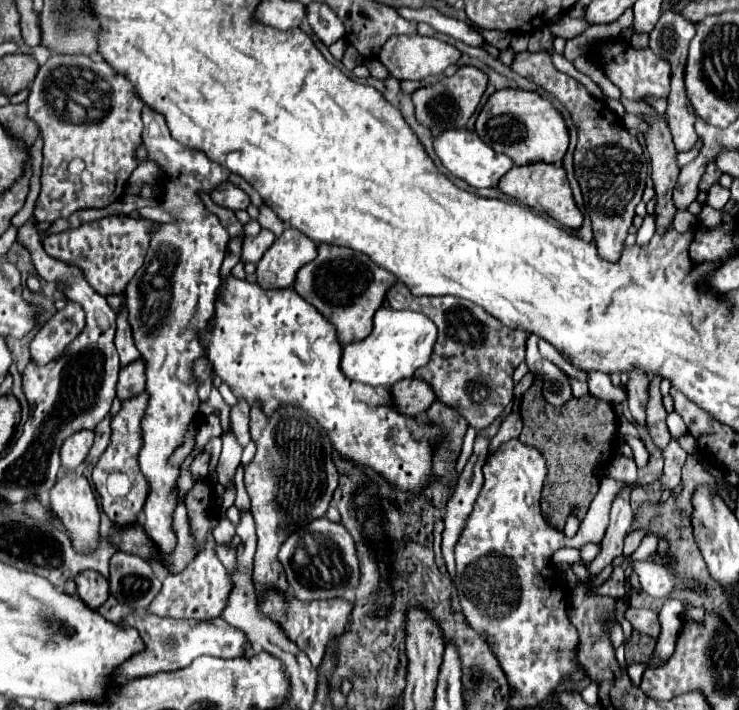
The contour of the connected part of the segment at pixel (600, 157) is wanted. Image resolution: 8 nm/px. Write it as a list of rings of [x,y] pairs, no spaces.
[[[548,50],[516,54],[512,70],[528,78],[530,82],[542,86],[548,94],[554,94],[570,112],[578,130],[578,144],[574,150],[574,170],[576,180],[584,194],[586,210],[592,220],[598,254],[604,260],[616,262],[620,258],[628,228],[632,226],[634,208],[642,200],[648,176],[648,162],[638,138],[628,134],[618,116],[604,102],[588,94],[586,88],[568,74],[556,70],[552,64],[552,54]]]

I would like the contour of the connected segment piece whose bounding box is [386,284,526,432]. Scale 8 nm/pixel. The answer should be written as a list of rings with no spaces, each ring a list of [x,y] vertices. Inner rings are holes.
[[[394,284],[386,298],[392,308],[422,312],[438,326],[438,340],[434,344],[430,362],[418,368],[414,376],[428,382],[440,402],[458,410],[470,426],[482,432],[514,398],[512,372],[524,360],[526,342],[522,342],[522,338],[514,336],[506,326],[500,324],[500,320],[470,300],[460,300],[456,296],[416,298],[404,284]]]

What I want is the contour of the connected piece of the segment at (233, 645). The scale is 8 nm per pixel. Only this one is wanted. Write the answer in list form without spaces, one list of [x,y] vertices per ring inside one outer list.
[[[130,614],[128,618],[130,626],[136,626],[140,632],[140,638],[146,644],[146,650],[140,654],[134,654],[130,660],[126,660],[114,674],[118,678],[138,678],[138,676],[152,676],[156,672],[168,672],[168,670],[180,670],[186,668],[194,658],[198,656],[218,656],[218,658],[236,658],[244,654],[246,636],[238,628],[232,628],[222,618],[216,620],[174,620],[174,618],[160,618],[154,614]]]

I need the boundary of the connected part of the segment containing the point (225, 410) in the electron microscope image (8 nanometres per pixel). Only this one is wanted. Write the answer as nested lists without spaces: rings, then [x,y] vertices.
[[[213,387],[209,398],[205,402],[200,403],[199,414],[202,416],[202,413],[213,413],[218,410],[220,413],[219,418],[223,428],[223,434],[225,434],[230,423],[230,409],[231,406],[224,401],[218,389]]]

